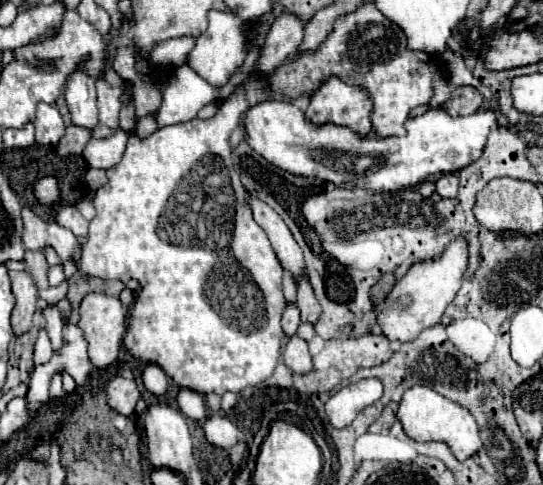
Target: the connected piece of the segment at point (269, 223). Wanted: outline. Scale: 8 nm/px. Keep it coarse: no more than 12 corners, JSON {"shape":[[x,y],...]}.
{"shape":[[250,197],[254,221],[266,231],[280,263],[304,275],[302,249],[284,219]]}

